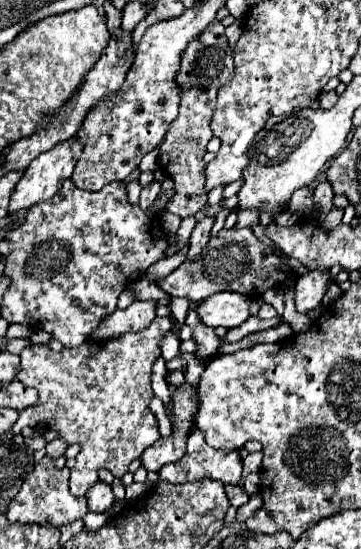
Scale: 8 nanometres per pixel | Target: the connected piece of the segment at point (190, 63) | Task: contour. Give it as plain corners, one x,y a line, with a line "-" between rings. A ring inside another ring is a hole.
213,20
195,40
187,44
181,54
181,66
177,72
177,84
181,86
181,110
175,122
171,124
165,142
159,152
159,166
167,176
175,180
173,202
167,204
167,212
173,212
181,218
195,216
207,206
207,188
205,188
205,162
207,142
211,140
209,120
213,116
217,90
225,86
233,76
233,52
225,38
225,26
219,20

